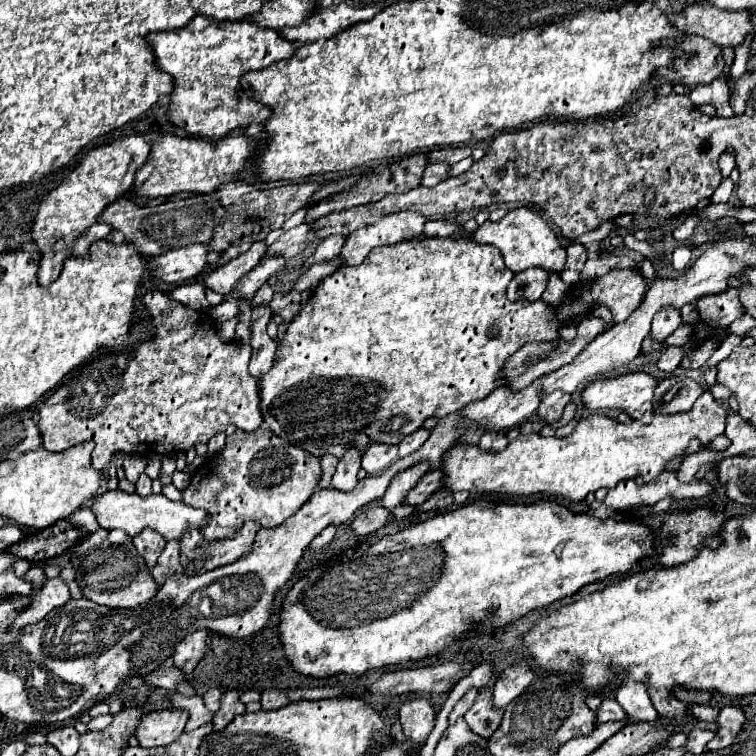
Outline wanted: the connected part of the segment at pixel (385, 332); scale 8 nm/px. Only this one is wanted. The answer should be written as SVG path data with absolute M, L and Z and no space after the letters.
M414 237L408 241L400 241L396 245L386 245L386 247L376 247L370 251L370 255L356 267L340 267L336 273L332 273L330 277L326 277L314 291L314 301L306 303L304 309L294 315L294 319L286 325L286 331L282 335L282 339L278 341L278 349L276 349L276 365L272 365L272 369L268 373L264 373L264 377L260 377L260 411L264 417L264 427L270 429L272 433L276 433L278 437L282 437L284 441L288 441L290 445L302 447L308 453L322 457L322 455L336 455L342 457L348 449L358 449L362 455L366 453L366 449L372 443L386 443L386 445L396 445L400 443L406 435L418 431L426 419L430 417L446 417L450 413L460 411L464 405L484 399L488 397L488 393L492 389L496 389L498 385L502 385L498 373L502 369L504 359L508 359L512 353L516 353L516 349L520 349L524 343L530 341L552 341L558 337L556 327L560 323L568 323L574 321L576 315L584 315L588 313L594 305L606 305L616 323L626 321L628 315L632 315L632 311L636 311L636 305L640 305L640 297L644 291L644 277L640 273L636 273L636 269L614 269L608 275L594 279L590 283L584 283L576 289L572 289L568 293L568 297L558 305L558 307L550 307L544 301L508 301L506 299L506 287L512 279L512 271L502 263L500 251L492 245L478 245L472 239L460 239L460 241L452 241L448 237L438 239L438 237Z

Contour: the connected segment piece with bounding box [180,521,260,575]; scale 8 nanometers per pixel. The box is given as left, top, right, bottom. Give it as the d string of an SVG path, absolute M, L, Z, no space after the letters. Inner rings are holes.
M244 521L242 529L234 537L216 541L206 541L198 529L188 529L188 533L180 537L180 561L184 573L200 575L240 559L252 547L258 527L256 521Z

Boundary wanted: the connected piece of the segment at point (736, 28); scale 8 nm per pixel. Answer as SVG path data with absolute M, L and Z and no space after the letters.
M690 5L680 13L670 15L670 23L684 33L696 33L720 47L738 47L752 29L752 15L748 11L732 13L712 5Z

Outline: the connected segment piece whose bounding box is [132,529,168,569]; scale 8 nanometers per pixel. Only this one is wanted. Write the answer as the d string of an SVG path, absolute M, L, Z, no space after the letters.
M144 529L140 535L136 535L134 539L134 547L138 549L138 553L144 557L146 565L152 569L160 557L160 553L164 551L164 545L168 543L164 537L160 537L160 533L152 531L152 529Z

